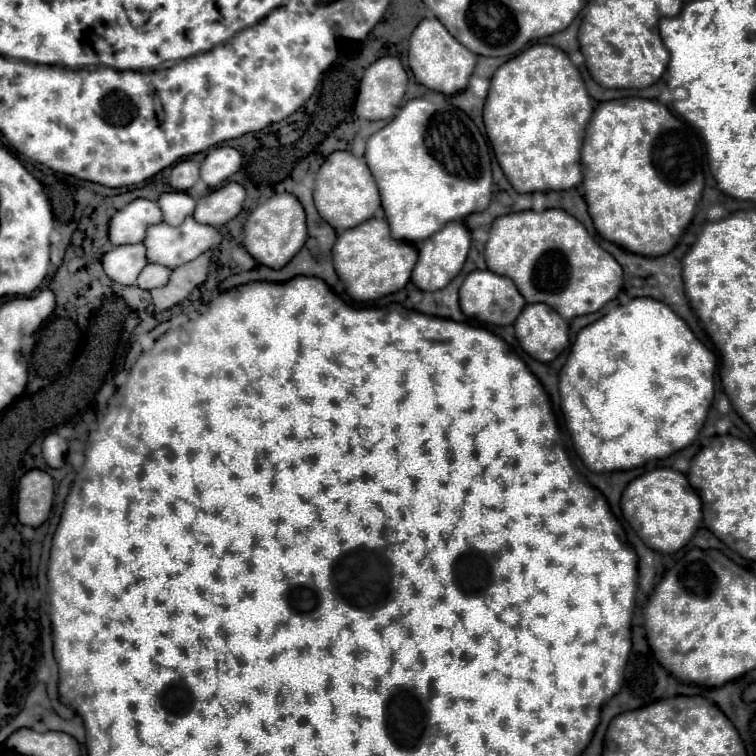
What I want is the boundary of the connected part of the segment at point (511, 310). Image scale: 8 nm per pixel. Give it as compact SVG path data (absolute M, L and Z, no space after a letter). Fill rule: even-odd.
M474 270L466 276L466 280L460 286L460 308L468 318L474 318L484 324L496 324L496 326L508 326L514 324L520 310L526 306L524 298L516 290L514 282L506 276L498 276L490 270Z

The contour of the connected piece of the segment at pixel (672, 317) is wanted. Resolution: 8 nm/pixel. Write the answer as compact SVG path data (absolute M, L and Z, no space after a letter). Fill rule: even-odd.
M634 298L582 328L560 370L560 410L584 466L592 472L632 470L692 444L714 396L714 370L716 356L670 306L652 298Z

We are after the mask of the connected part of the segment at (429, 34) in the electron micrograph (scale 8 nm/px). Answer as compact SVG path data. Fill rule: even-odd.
M424 18L410 36L410 50L408 50L408 64L414 74L414 78L444 96L452 96L468 86L468 80L472 76L472 70L476 66L476 54L470 52L466 46L462 46L436 18Z

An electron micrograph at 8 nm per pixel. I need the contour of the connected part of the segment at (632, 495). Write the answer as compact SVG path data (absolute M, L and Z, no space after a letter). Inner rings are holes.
M656 468L626 486L622 492L622 514L646 546L672 554L684 548L698 530L702 520L702 502L682 472L672 468Z

